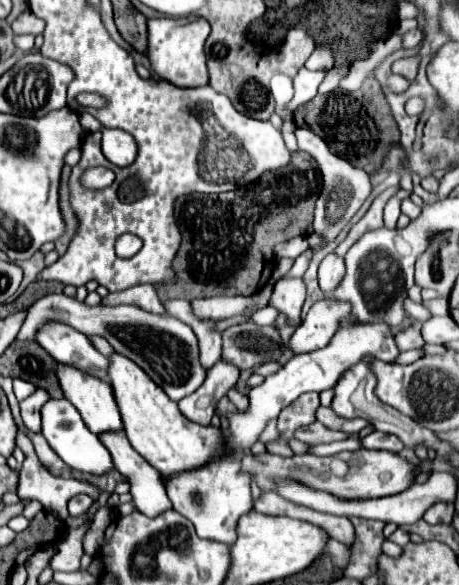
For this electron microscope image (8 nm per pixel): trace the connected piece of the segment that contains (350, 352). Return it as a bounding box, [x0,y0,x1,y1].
[167,324,399,544]

